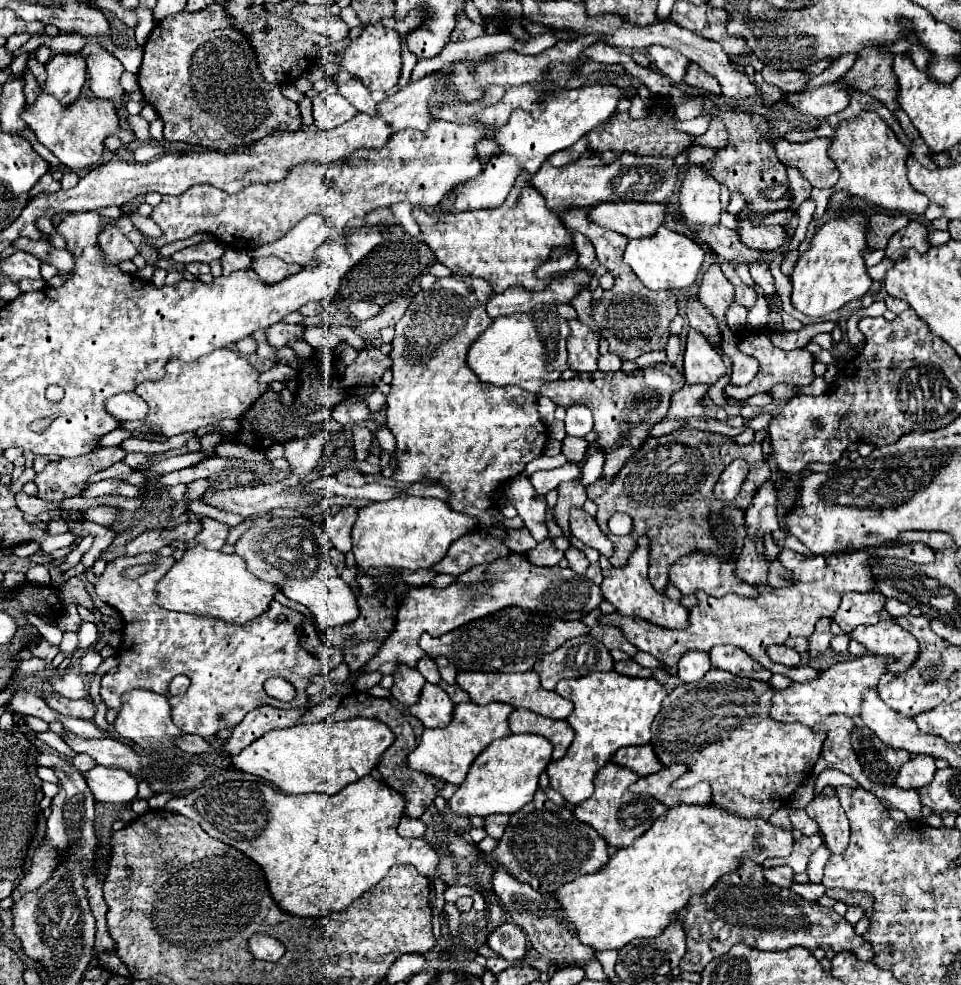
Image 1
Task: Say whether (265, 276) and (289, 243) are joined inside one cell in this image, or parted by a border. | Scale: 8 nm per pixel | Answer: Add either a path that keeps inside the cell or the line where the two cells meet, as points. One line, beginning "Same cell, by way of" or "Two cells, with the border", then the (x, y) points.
Two cells, with the border (253, 259), (265, 258), (267, 257), (267, 255), (274, 255), (283, 258), (286, 262), (296, 263), (303, 267)

